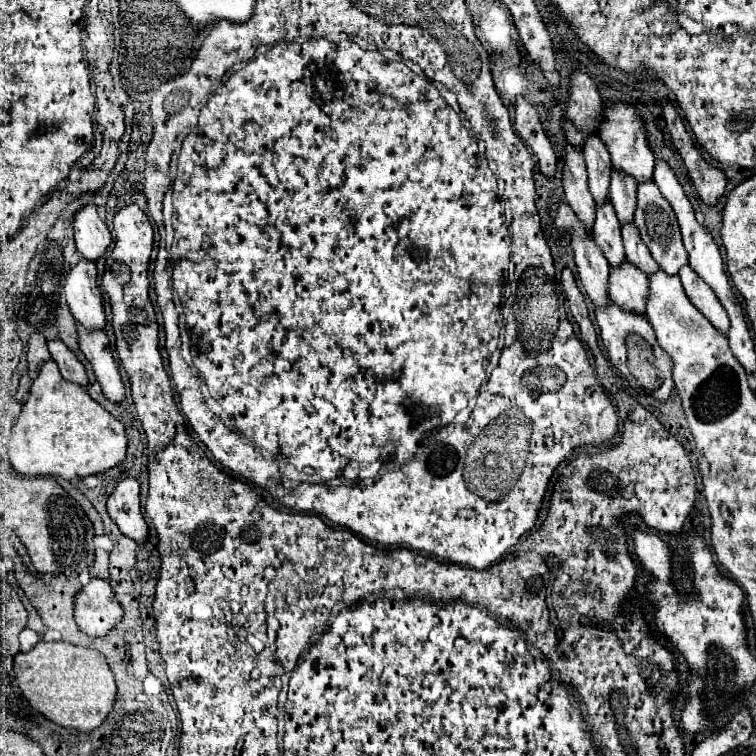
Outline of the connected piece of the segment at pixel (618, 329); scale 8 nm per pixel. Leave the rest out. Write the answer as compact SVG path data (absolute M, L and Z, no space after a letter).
M614 305L606 307L606 311L596 311L596 319L600 325L600 337L606 347L610 363L616 365L616 369L630 381L630 387L640 393L642 389L636 385L636 379L630 375L626 365L626 337L630 333L636 333L652 345L656 355L666 355L656 341L654 329L646 319L638 319L638 315L626 315L624 311L618 311Z

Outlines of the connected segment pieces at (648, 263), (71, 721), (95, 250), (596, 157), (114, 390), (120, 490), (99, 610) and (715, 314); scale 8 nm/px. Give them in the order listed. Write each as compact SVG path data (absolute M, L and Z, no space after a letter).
M634 223L622 225L622 237L624 237L624 247L626 247L626 259L634 267L638 267L646 275L652 275L660 269L658 263L652 259L646 243L640 239L640 233L634 227Z
M40 641L32 651L18 653L14 673L24 697L38 713L62 727L74 727L84 733L106 721L116 699L114 675L104 655L64 641Z
M94 205L74 215L74 241L78 253L88 261L98 261L112 243L112 235Z
M594 135L586 141L584 147L584 159L586 159L586 169L588 169L588 183L590 183L590 193L598 205L604 205L610 195L610 155L606 151L606 145Z
M80 329L80 349L90 361L106 399L122 405L126 399L126 389L124 389L120 369L110 353L110 343L108 343L106 333L100 333L100 331L90 333L90 331Z
M124 477L108 497L108 515L118 529L136 543L148 541L148 525L140 511L140 487L132 477Z
M92 579L76 595L76 625L90 637L104 637L122 621L122 607L112 587L102 579Z
M686 265L682 267L682 271L678 273L684 285L684 291L688 295L688 299L692 301L692 305L720 331L720 333L728 333L730 329L730 319L724 311L724 307L718 303L716 295L710 291L710 287L706 287L706 283L702 283L702 279L698 279L698 275L692 273L692 267Z

